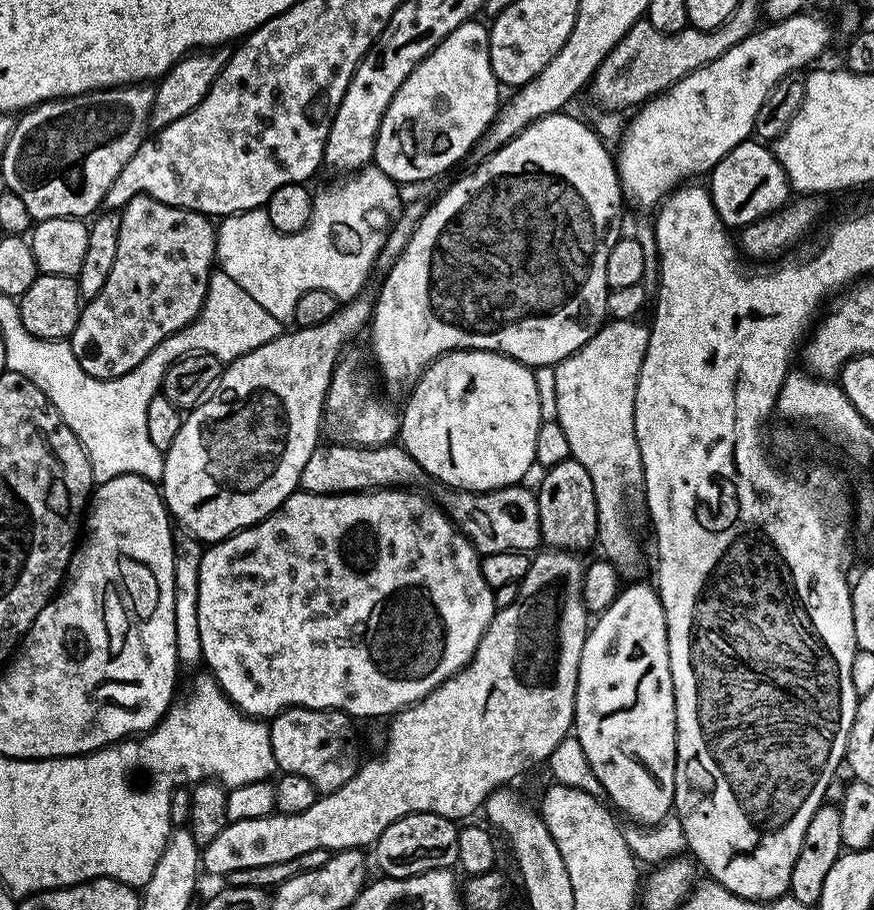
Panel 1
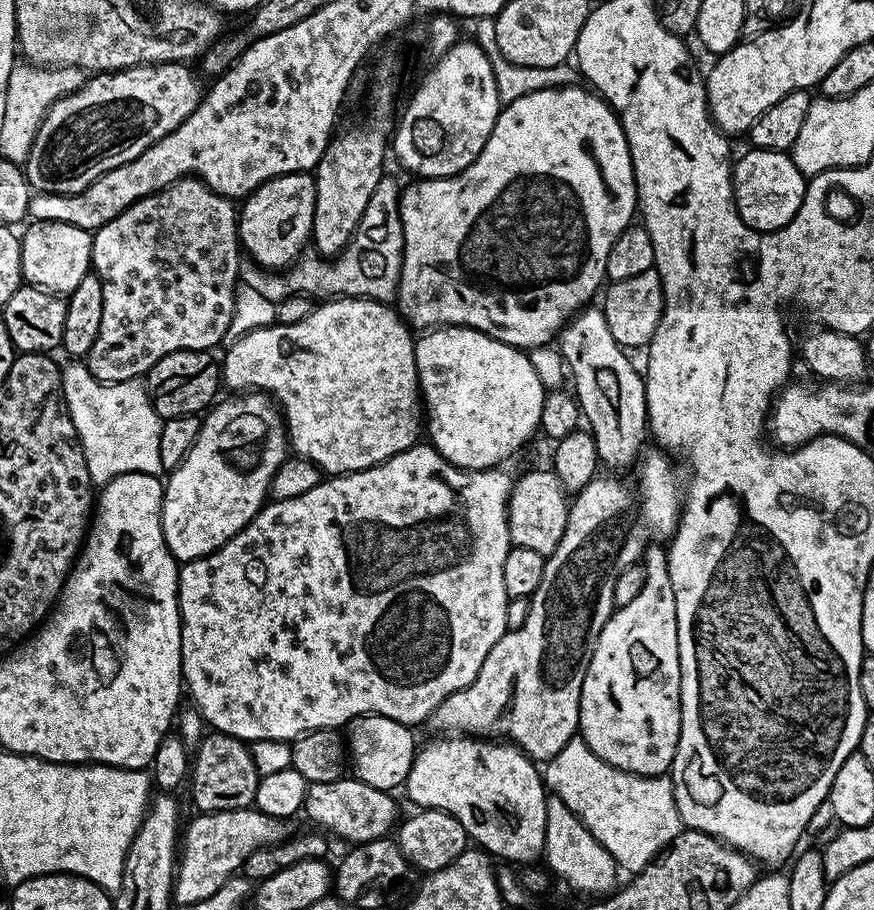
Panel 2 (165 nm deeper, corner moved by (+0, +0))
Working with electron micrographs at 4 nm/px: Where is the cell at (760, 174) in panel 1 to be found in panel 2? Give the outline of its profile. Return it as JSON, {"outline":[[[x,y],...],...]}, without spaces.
{"outline":[[[752,148],[744,157],[735,161],[732,169],[732,197],[736,200],[736,212],[742,218],[746,226],[750,226],[756,232],[776,232],[784,228],[792,220],[796,219],[796,212],[804,201],[806,177],[800,173],[798,166],[794,166],[791,155],[788,152],[775,152],[774,150],[762,150]]]}

